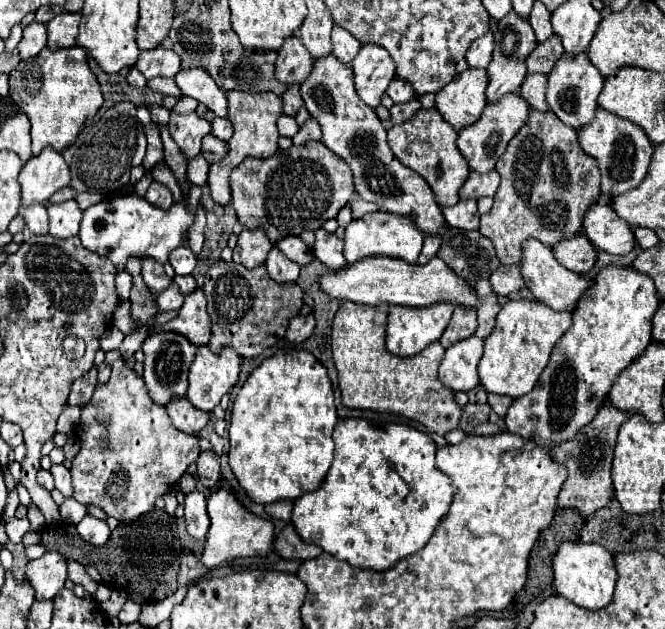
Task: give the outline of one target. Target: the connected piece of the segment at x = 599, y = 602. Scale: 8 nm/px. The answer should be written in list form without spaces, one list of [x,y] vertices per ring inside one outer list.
[[[581,541],[561,543],[553,557],[553,573],[555,573],[553,585],[557,593],[575,605],[581,605],[585,609],[601,609],[607,607],[609,601],[613,599],[613,589],[617,583],[613,555],[597,543],[581,543]]]

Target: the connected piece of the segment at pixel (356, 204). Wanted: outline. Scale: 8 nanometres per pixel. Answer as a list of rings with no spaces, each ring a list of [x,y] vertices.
[[[355,193],[355,197],[351,197],[351,207],[353,207],[353,217],[363,217],[365,213],[371,213],[371,211],[379,211],[381,207],[379,205],[375,205],[375,203],[367,203],[367,201],[363,201],[357,193]]]

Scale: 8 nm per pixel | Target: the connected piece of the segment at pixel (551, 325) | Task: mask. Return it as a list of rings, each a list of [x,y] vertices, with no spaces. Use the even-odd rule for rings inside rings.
[[[509,299],[501,307],[497,323],[483,343],[479,377],[487,393],[509,395],[513,399],[527,395],[535,387],[541,371],[545,369],[553,345],[571,327],[571,315],[571,311],[555,311],[539,301]]]

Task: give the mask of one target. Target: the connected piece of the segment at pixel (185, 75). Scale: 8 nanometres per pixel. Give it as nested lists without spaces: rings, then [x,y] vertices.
[[[185,69],[175,75],[175,83],[183,91],[183,95],[197,99],[207,105],[217,117],[227,115],[227,99],[225,91],[205,73],[205,69]]]

